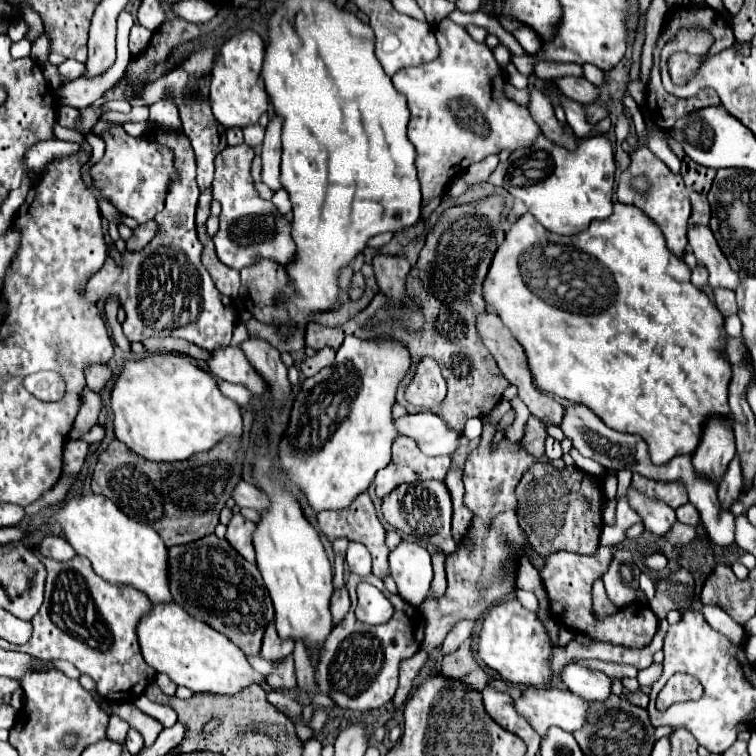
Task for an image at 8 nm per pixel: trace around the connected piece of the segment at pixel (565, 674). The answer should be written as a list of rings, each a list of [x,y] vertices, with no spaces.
[[[567,663],[561,671],[561,681],[571,693],[587,701],[605,701],[611,695],[611,679],[595,669]]]

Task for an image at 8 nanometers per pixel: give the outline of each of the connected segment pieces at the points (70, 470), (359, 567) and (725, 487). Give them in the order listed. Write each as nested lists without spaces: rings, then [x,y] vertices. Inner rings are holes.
[[[67,441],[63,445],[63,475],[75,475],[77,471],[81,471],[83,459],[87,456],[87,443],[85,441]]]
[[[349,543],[347,549],[347,565],[353,573],[365,577],[371,573],[371,555],[365,545],[361,543]]]
[[[735,457],[729,463],[729,467],[727,467],[727,471],[725,471],[725,475],[717,487],[719,489],[719,501],[721,501],[723,509],[729,509],[729,505],[739,497],[741,487],[743,487],[743,473],[739,467],[739,457]]]

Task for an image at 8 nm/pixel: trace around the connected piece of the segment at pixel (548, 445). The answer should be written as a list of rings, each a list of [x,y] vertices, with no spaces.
[[[547,437],[547,441],[545,441],[545,453],[547,453],[549,459],[561,459],[563,451],[561,451],[559,441],[555,441],[553,437]]]

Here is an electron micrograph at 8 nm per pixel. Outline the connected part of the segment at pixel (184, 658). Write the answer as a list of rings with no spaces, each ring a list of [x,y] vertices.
[[[157,603],[139,621],[137,639],[147,665],[157,673],[167,673],[177,685],[189,687],[191,691],[227,693],[235,695],[243,687],[263,683],[263,675],[251,669],[245,653],[231,643],[223,633],[215,631],[207,623],[187,615],[177,603]]]

